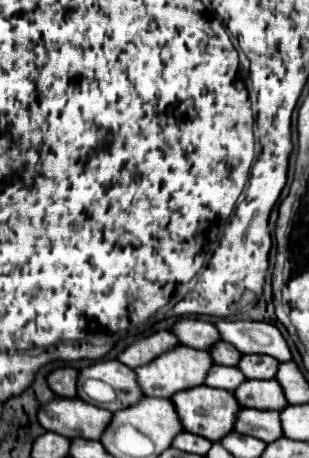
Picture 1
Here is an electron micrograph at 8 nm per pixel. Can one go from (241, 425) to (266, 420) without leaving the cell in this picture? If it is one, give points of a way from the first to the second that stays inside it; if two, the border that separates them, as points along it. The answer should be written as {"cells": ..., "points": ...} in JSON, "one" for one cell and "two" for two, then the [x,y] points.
{"cells":"one","points":[[253,425]]}

